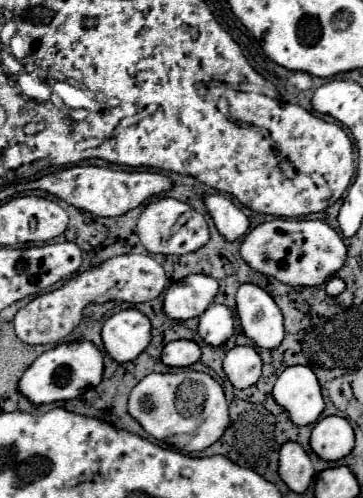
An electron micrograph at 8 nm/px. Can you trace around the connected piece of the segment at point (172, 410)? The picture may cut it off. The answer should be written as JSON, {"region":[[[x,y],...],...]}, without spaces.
{"region":[[[202,371],[146,375],[130,393],[128,413],[144,427],[148,435],[158,441],[166,441],[184,453],[204,451],[222,437],[224,429],[230,424],[222,385]]]}

